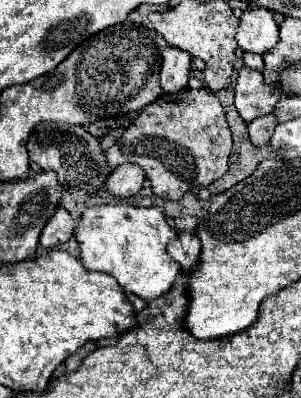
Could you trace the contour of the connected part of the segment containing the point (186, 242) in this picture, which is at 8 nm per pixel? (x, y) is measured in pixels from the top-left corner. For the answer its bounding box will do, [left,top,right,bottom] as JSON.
[167,231,199,273]

